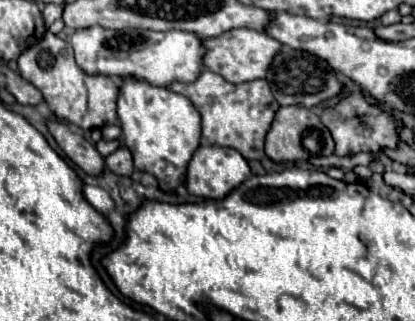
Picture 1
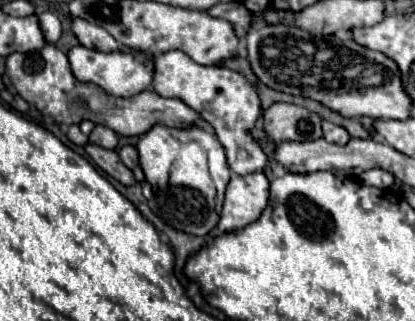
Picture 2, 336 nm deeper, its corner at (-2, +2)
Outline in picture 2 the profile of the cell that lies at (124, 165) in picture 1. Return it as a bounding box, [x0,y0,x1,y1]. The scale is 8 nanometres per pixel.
[120,146,138,170]

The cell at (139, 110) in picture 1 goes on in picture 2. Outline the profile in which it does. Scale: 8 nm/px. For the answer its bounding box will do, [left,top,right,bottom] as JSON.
[138,124,230,236]

